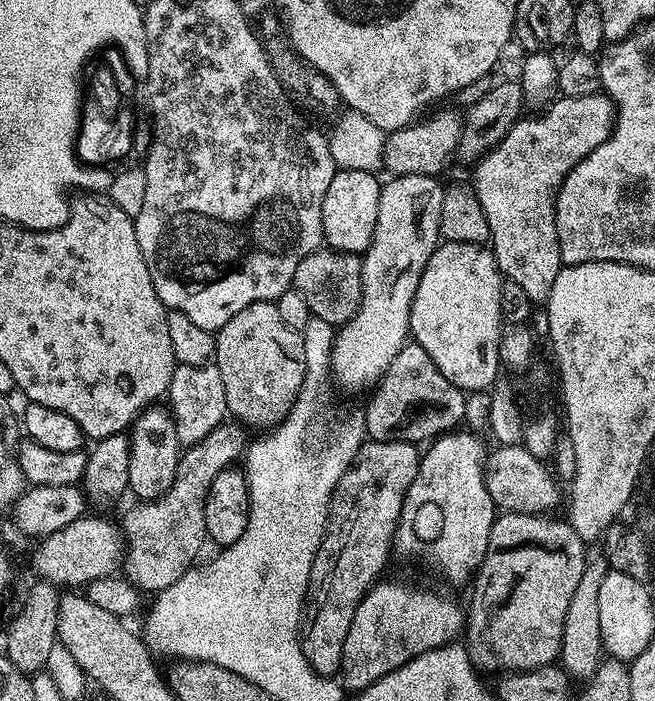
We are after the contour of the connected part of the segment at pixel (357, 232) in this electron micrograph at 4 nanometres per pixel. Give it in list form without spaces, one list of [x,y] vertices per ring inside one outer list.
[[[339,169],[334,178],[330,178],[326,198],[322,198],[322,226],[327,247],[357,254],[368,251],[378,222],[378,198],[382,187],[381,181],[376,179],[375,172],[348,169]]]

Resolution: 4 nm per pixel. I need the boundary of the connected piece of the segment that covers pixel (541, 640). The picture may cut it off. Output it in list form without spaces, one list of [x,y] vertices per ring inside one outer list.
[[[505,512],[497,515],[492,529],[490,530],[490,542],[486,546],[484,561],[480,563],[480,571],[475,573],[474,585],[476,589],[472,592],[472,605],[468,608],[468,640],[466,647],[468,649],[468,659],[472,661],[477,669],[485,668],[488,672],[529,672],[532,668],[541,668],[547,664],[553,663],[560,655],[562,646],[562,626],[566,622],[566,610],[570,606],[570,597],[573,596],[578,582],[582,579],[582,570],[586,563],[586,542],[578,538],[578,534],[568,523],[567,519],[551,520],[553,517],[548,514],[522,514],[521,512]]]

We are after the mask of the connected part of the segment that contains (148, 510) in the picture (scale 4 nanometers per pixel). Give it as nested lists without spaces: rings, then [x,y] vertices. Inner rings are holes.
[[[236,422],[219,424],[199,444],[183,449],[178,470],[170,490],[157,500],[137,503],[122,519],[122,530],[126,535],[126,572],[133,584],[150,594],[166,590],[166,586],[174,586],[186,570],[197,563],[200,547],[206,544],[206,494],[210,494],[210,486],[214,478],[222,474],[222,470],[233,467],[245,455],[250,436]]]

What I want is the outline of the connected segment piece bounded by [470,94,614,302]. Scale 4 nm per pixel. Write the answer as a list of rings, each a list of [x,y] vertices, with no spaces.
[[[603,94],[594,96],[560,96],[553,99],[543,110],[537,112],[540,112],[537,116],[525,115],[523,118],[517,120],[515,126],[500,139],[494,148],[488,149],[483,156],[475,161],[474,167],[476,167],[476,173],[470,177],[470,183],[472,189],[476,191],[478,202],[482,202],[482,214],[486,214],[486,222],[490,226],[490,234],[488,235],[490,247],[494,258],[498,262],[501,273],[507,279],[518,282],[518,286],[522,286],[522,290],[526,290],[526,295],[533,302],[544,302],[547,301],[550,290],[554,290],[554,278],[558,278],[562,267],[560,262],[560,247],[558,246],[558,230],[556,229],[556,196],[560,193],[562,182],[568,177],[570,170],[574,170],[574,166],[578,166],[578,162],[585,160],[595,148],[602,146],[602,142],[606,142],[606,138],[612,132],[612,125],[614,123],[614,105]]]

